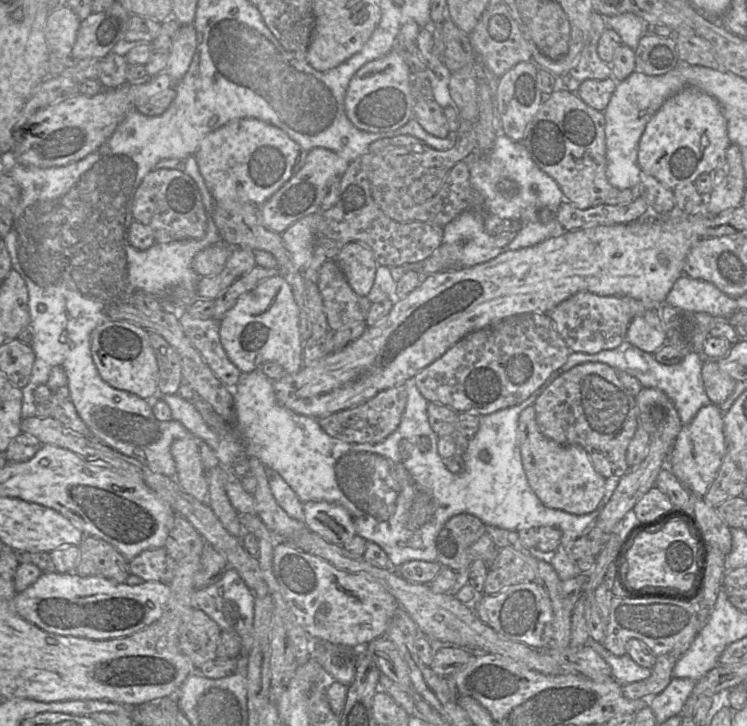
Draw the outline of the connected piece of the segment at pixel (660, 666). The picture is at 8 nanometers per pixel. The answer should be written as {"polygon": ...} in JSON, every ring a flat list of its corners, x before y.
{"polygon":[[668,652,658,656,650,677,642,681,623,685,623,696,631,700,639,698,650,699,662,692,673,679,673,668,681,656,681,652]]}

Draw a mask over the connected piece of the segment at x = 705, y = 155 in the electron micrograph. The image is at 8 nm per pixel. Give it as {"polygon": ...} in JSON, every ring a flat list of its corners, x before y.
{"polygon":[[684,89,667,99,648,121,639,140,638,165,674,190,693,184,701,174,713,173,729,145,727,123,718,101,700,90]]}

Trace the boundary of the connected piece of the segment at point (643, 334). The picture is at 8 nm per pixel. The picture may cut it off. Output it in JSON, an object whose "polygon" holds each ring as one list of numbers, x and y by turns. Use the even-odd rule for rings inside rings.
{"polygon":[[659,309,635,316,629,324,625,341,651,354,666,344,667,334]]}

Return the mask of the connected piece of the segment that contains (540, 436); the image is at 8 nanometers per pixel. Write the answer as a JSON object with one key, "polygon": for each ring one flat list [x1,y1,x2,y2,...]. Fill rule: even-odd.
{"polygon":[[533,405,519,416,518,445,528,482,545,506,575,515,588,514,598,508,605,494,606,478,596,471,583,447,559,444,547,438,538,427]]}

